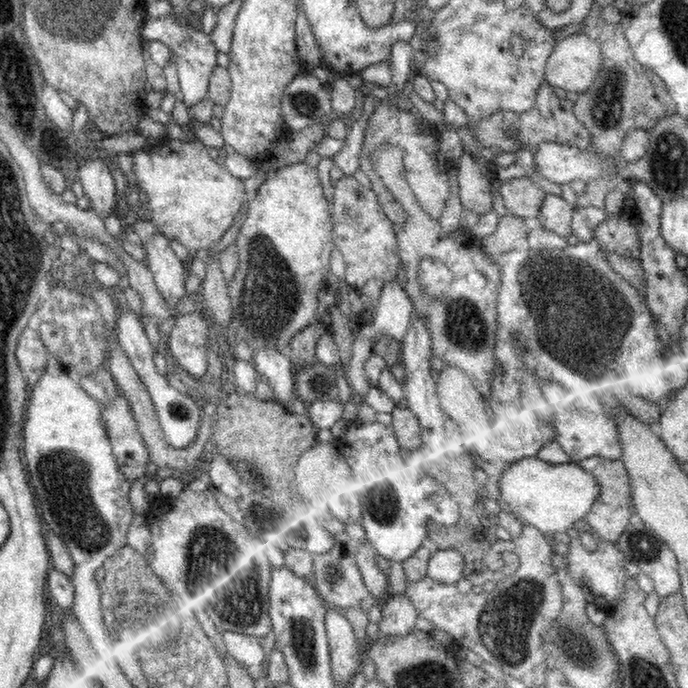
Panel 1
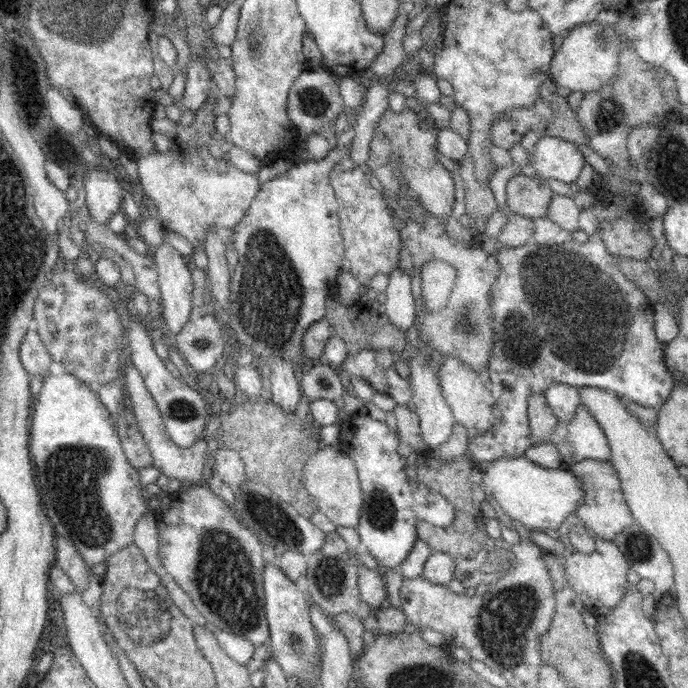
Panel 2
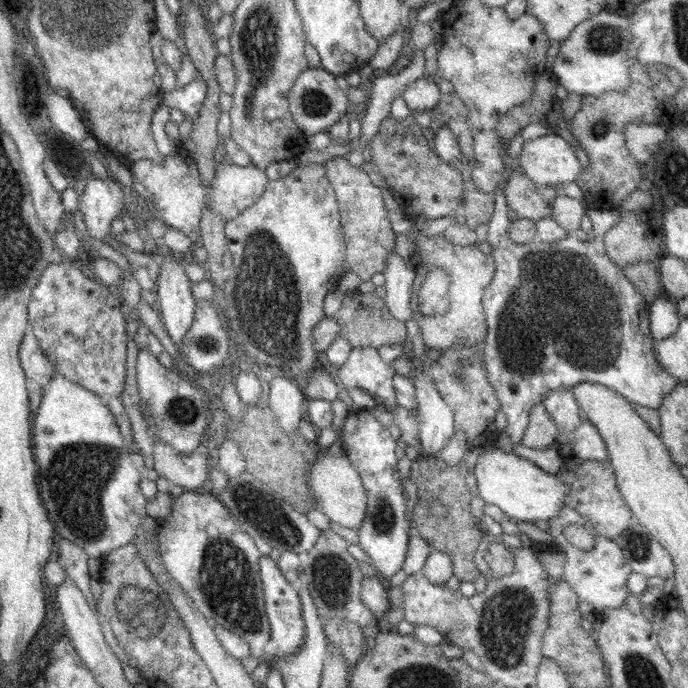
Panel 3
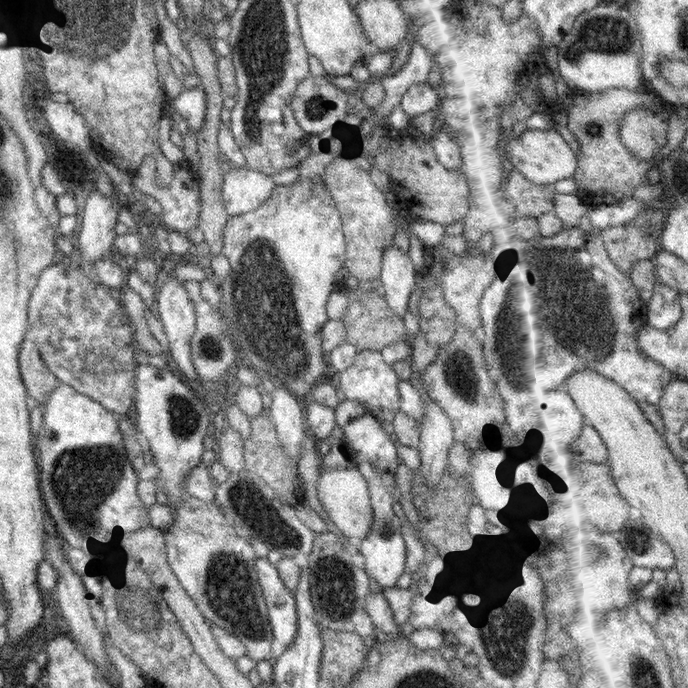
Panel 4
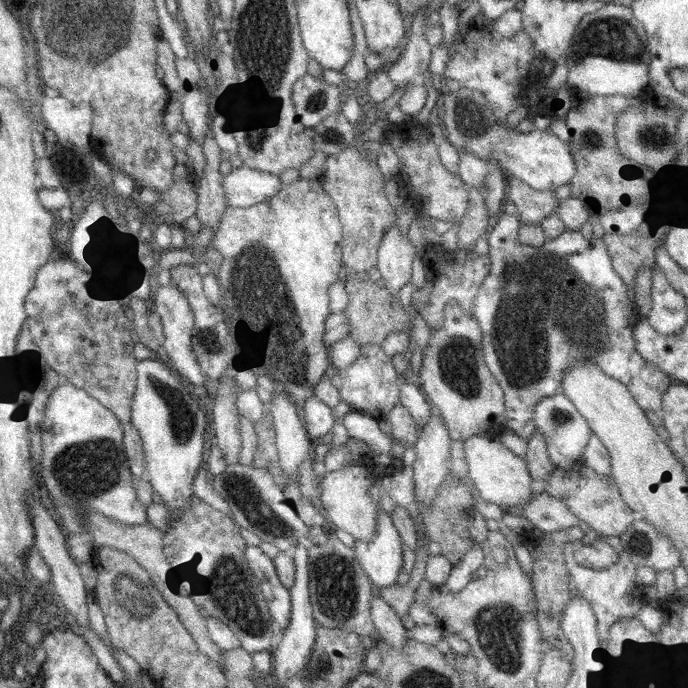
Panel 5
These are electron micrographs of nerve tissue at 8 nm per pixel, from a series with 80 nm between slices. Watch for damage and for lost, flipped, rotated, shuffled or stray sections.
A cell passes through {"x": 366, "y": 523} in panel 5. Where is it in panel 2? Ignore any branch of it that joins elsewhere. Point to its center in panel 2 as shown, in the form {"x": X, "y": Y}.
{"x": 330, "y": 480}

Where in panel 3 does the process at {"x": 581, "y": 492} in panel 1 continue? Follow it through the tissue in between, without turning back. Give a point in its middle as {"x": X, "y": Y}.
{"x": 524, "y": 493}

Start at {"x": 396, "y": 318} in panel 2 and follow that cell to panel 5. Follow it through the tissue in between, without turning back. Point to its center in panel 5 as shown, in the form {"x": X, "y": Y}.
{"x": 395, "y": 254}

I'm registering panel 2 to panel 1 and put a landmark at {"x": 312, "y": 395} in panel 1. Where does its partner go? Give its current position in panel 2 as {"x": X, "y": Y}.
{"x": 317, "y": 393}

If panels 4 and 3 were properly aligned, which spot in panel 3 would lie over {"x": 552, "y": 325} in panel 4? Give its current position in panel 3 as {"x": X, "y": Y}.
{"x": 554, "y": 329}

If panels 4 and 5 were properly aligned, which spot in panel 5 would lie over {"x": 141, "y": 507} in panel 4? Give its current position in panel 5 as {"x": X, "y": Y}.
{"x": 140, "y": 502}

